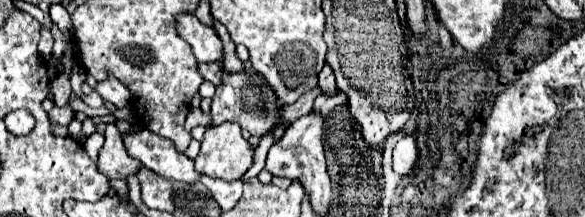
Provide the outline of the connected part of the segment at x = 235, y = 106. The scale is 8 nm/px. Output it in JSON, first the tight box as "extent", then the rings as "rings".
{"extent":[210,66,288,144],"rings":[[[248,66],[240,72],[226,72],[222,68],[222,84],[216,86],[210,116],[214,120],[214,126],[234,120],[236,124],[240,124],[242,130],[248,130],[250,136],[262,138],[266,134],[272,134],[274,144],[282,138],[284,130],[288,128],[288,122],[282,120],[282,104],[276,98],[274,90],[268,86],[268,82],[264,82],[264,78],[260,78],[260,74],[256,74]]]}

